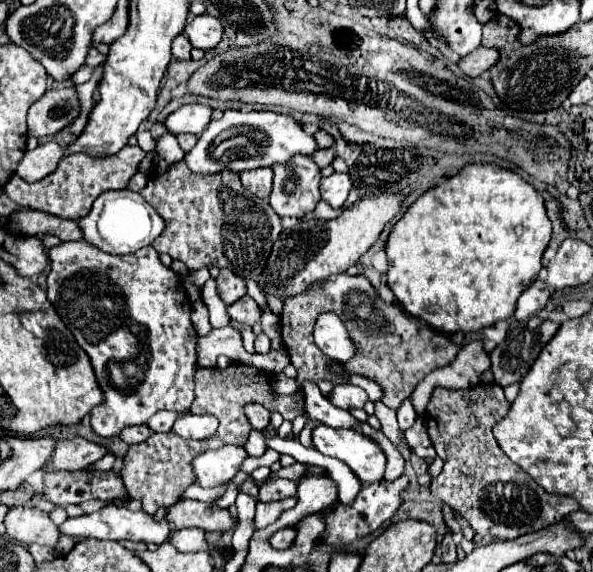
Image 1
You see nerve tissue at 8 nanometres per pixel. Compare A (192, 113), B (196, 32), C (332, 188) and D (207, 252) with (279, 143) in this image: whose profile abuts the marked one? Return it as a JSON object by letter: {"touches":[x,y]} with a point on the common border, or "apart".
{"A":{"touches":[205,128]},"B":"apart","C":"apart","D":{"touches":[207,172]}}

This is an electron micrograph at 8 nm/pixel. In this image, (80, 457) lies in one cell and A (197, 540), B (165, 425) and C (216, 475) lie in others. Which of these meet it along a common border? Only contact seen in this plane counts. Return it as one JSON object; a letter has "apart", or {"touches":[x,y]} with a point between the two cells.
{"A":"apart","B":"apart","C":"apart"}

